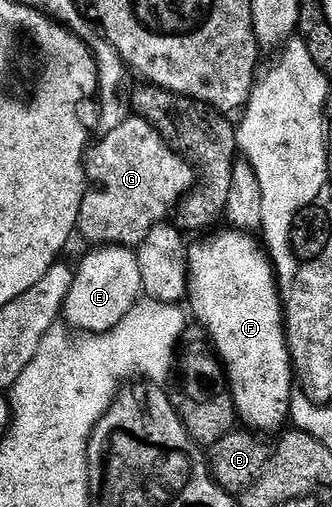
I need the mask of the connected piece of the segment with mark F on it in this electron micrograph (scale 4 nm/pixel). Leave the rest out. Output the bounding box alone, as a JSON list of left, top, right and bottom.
[190,229,294,428]

